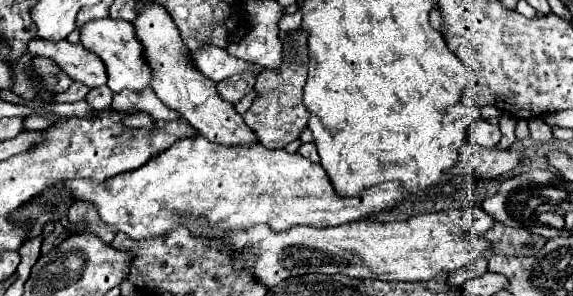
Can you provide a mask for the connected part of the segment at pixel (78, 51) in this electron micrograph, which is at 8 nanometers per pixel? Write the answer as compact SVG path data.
M31 40L29 54L51 58L65 70L73 80L87 84L89 88L99 88L107 84L107 70L99 56L83 48L81 44L71 44L67 40L47 42L47 40Z

